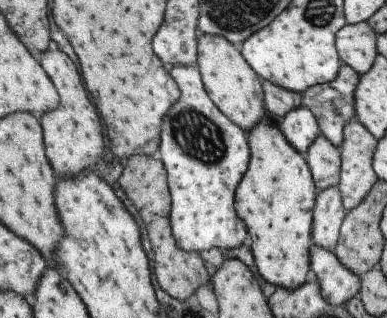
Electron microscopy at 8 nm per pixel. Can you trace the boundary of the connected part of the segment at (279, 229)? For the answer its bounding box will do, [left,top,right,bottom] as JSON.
[235,121,318,287]

